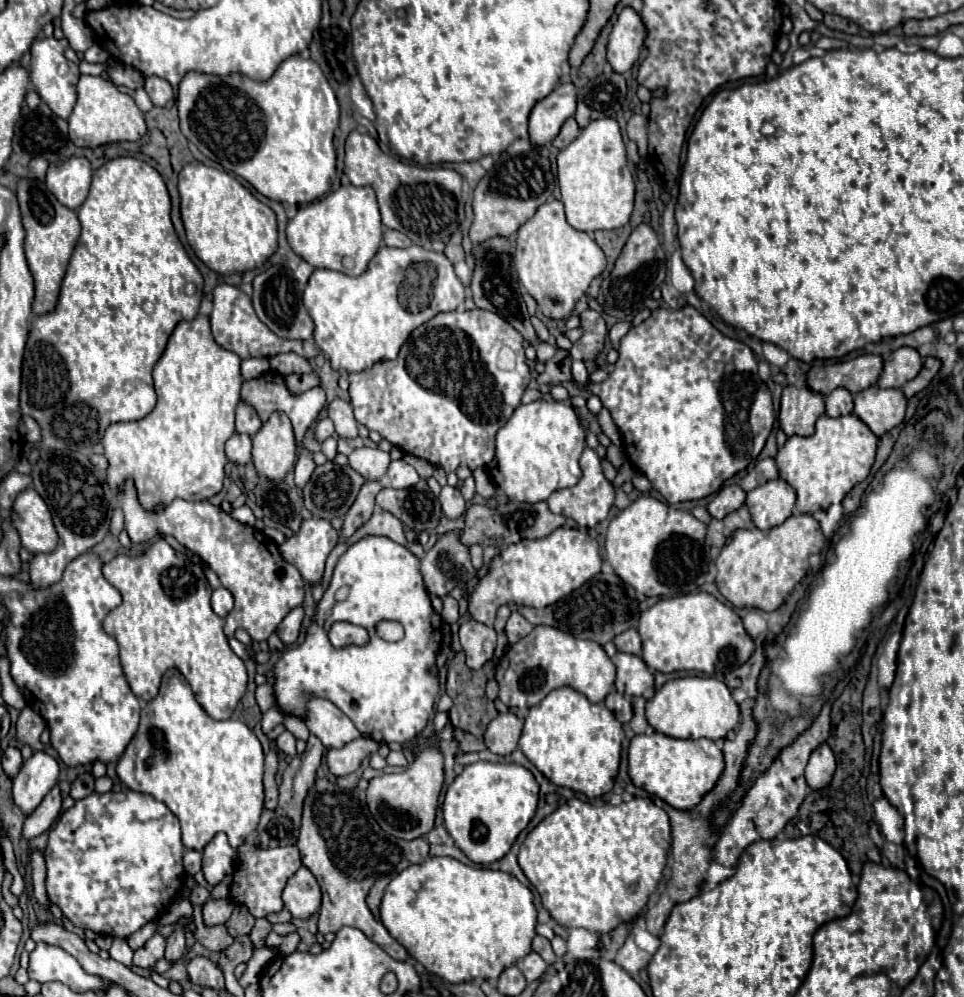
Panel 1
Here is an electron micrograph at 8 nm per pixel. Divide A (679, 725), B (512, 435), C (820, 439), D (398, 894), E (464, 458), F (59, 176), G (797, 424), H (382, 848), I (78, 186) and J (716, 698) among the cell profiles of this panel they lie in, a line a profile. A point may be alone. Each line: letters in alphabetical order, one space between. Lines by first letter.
A J
B
C
D
E
F I
G
H

